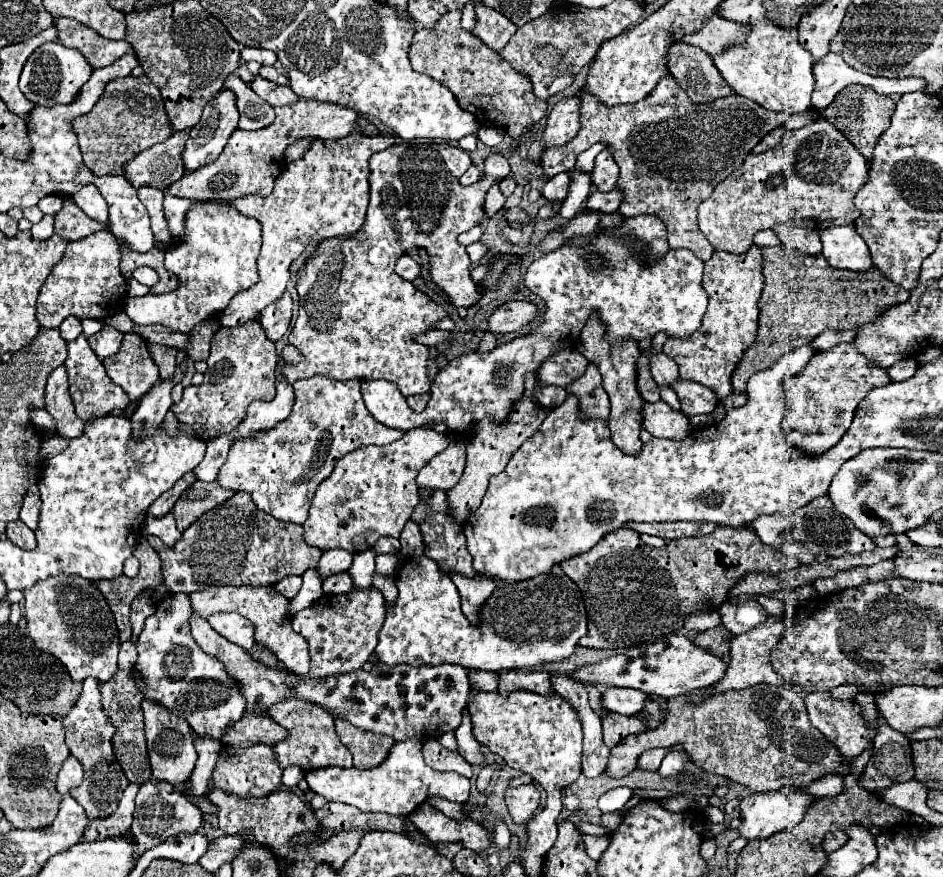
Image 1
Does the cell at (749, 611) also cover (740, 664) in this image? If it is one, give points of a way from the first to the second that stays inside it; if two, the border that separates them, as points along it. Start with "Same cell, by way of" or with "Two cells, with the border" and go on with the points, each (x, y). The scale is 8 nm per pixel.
Two cells, with the border (732, 636), (754, 629), (765, 621), (768, 616)

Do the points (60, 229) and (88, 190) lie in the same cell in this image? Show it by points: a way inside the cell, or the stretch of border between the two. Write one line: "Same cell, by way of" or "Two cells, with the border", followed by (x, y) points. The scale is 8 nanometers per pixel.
Two cells, with the border (72, 200), (91, 219), (102, 224), (105, 224), (108, 220)

